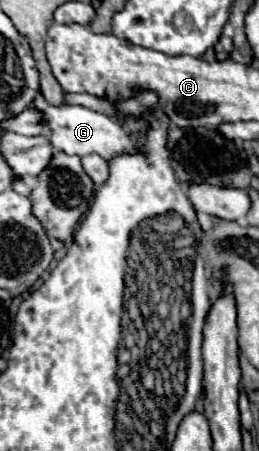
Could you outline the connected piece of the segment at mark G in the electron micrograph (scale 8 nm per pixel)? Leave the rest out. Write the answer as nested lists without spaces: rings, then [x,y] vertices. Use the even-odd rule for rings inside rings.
[[[46,105],[42,107],[42,123],[50,129],[50,143],[56,151],[64,151],[68,155],[88,155],[88,153],[98,153],[104,159],[112,159],[122,153],[132,153],[136,149],[136,143],[132,137],[108,115],[90,111],[86,107],[76,107],[76,105]]]

